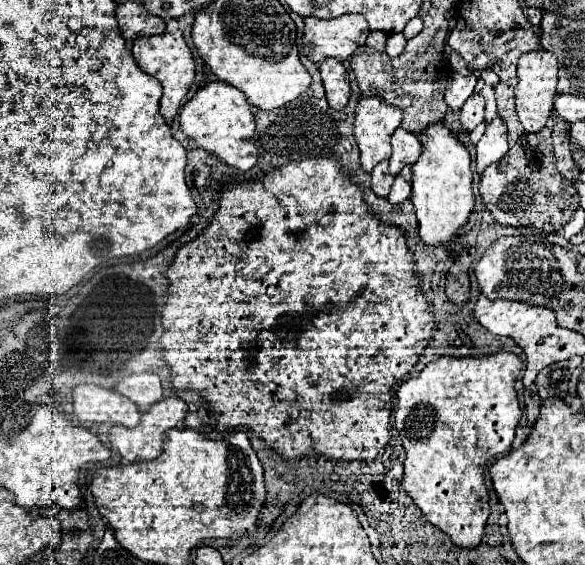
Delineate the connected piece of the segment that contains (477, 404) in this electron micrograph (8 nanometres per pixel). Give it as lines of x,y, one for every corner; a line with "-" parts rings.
497,352
497,354
489,354
489,356
481,356
481,358
451,358
451,356
441,356
433,362
429,362
423,372
417,376
417,378
409,378
407,382
401,384
399,392
397,392
397,412
395,412
395,428
399,430
399,436
403,440
403,448
405,448
405,474
403,474
403,488
405,492
413,498
413,502
421,508
421,512
427,516
427,520
441,528
451,540
453,544
461,546
461,548
471,548
471,542
479,542
481,536
483,536
483,528
485,528
485,522
489,518
489,492
485,488
485,464
491,460
491,458
497,458
497,456
503,456
505,452
511,450
511,442
515,438
515,428
519,424
519,418
521,418
521,406
519,406
519,400
517,400
517,392
515,392
515,380
521,372
521,360
519,356
511,354
511,352

